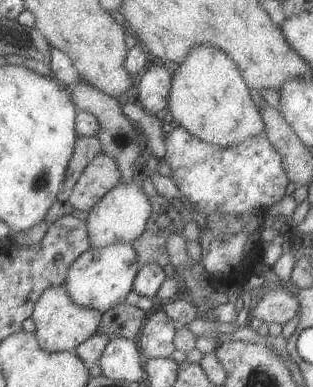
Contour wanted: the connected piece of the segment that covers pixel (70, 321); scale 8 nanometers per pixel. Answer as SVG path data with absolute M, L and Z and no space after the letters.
M64 284L50 287L43 292L32 317L36 321L36 333L41 347L48 352L59 353L62 351L74 352L75 348L98 333L103 321L103 314L102 311L76 304Z

